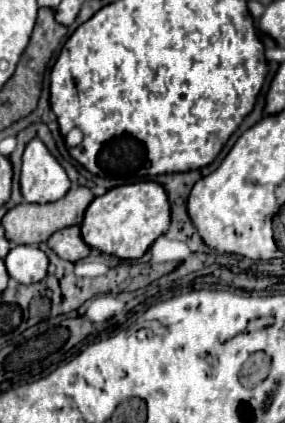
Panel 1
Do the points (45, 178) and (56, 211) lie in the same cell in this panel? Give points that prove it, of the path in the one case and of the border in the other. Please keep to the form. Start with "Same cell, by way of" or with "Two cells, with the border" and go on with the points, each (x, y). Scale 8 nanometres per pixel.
Two cells, with the border (24, 201), (35, 204), (56, 202), (63, 198), (73, 186)

